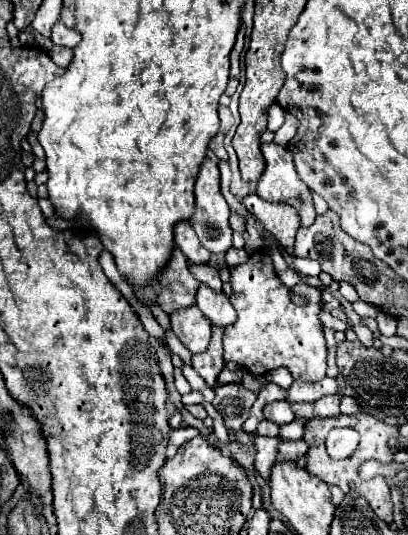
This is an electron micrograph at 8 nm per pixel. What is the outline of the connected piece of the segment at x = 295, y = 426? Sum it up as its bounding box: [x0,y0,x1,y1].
[279,421,305,441]

